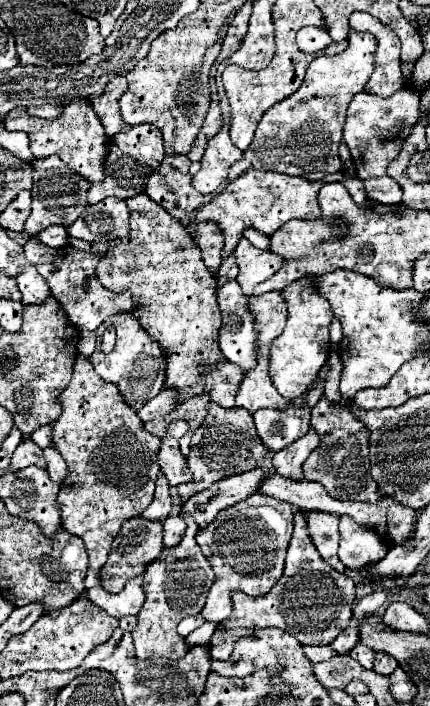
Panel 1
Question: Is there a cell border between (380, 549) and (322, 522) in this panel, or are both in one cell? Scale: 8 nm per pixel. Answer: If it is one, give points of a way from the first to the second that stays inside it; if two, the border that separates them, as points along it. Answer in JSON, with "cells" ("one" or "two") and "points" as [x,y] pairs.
{"cells":"two","points":[[341,516],[339,522],[340,542],[338,557],[347,568]]}

